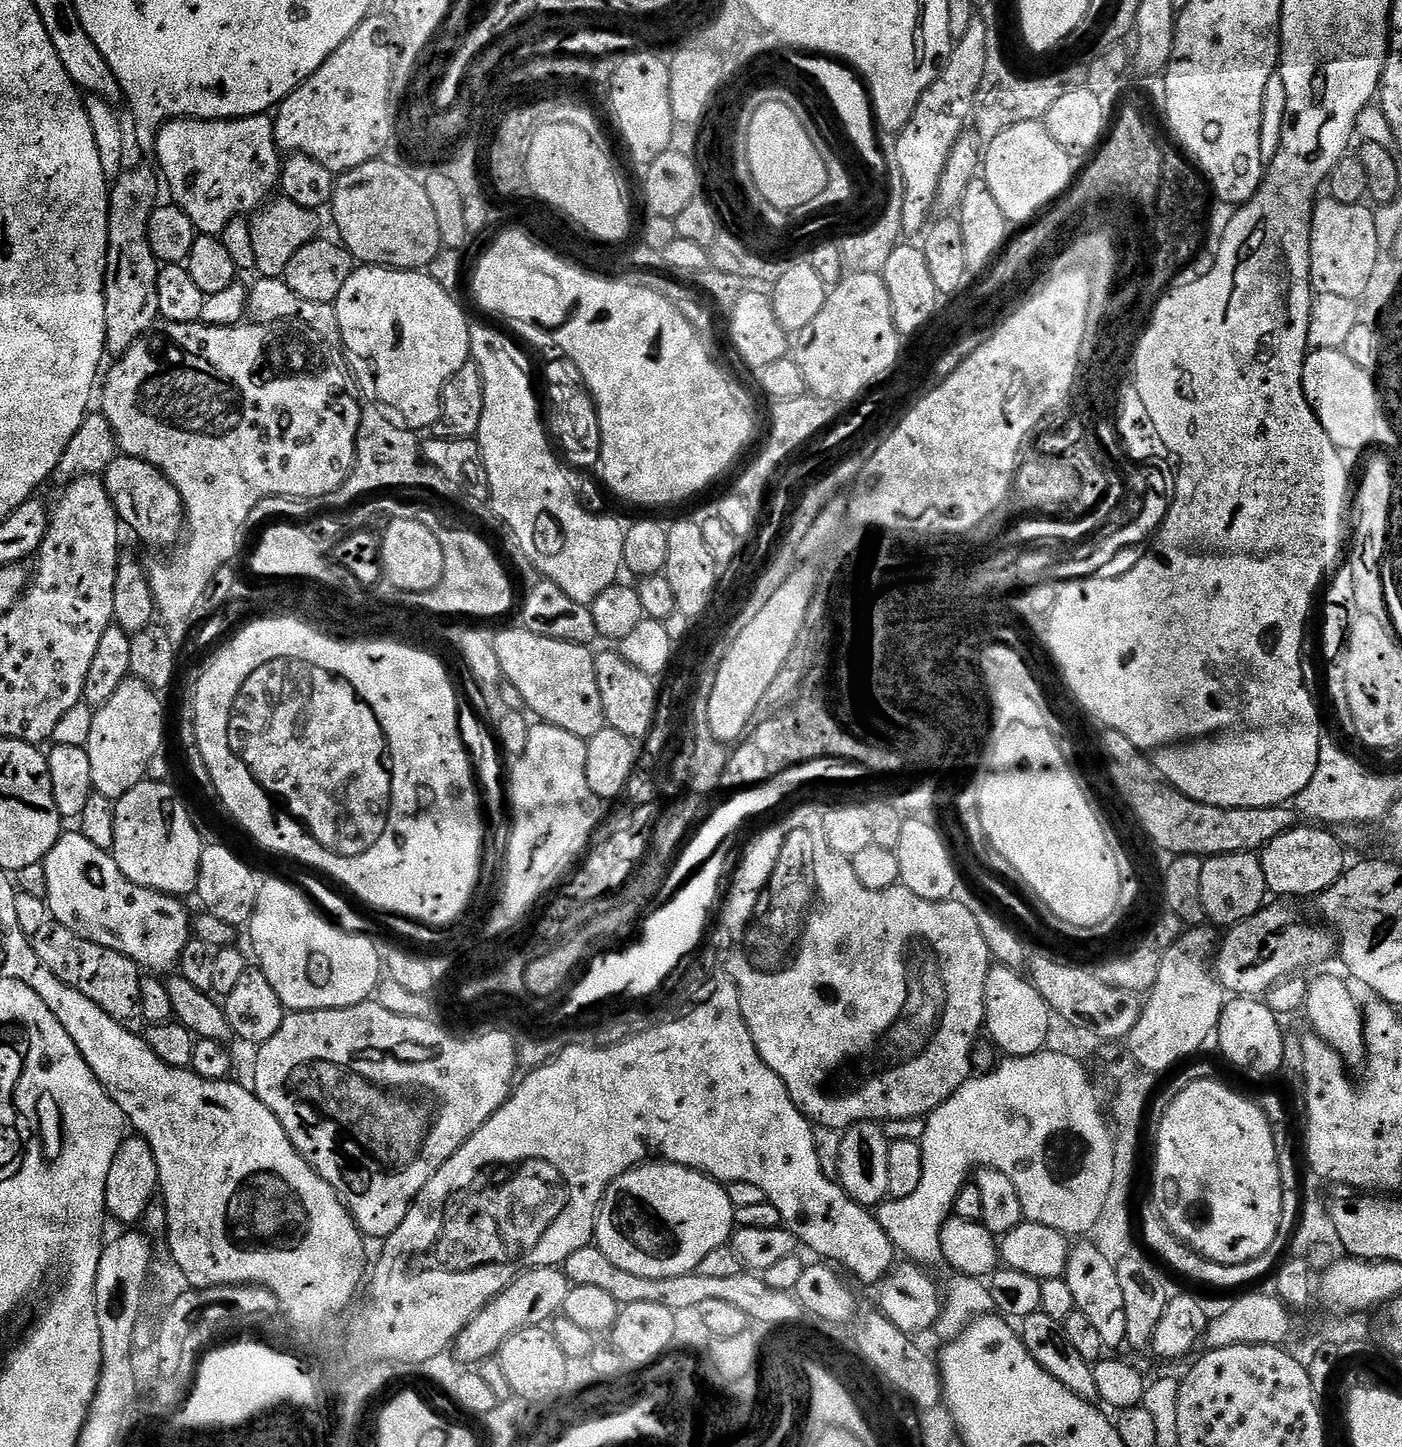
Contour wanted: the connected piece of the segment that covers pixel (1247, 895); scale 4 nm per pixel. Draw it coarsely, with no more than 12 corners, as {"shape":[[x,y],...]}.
{"shape":[[1259,855],[1207,857],[1201,888],[1216,926],[1240,924],[1270,896]]}

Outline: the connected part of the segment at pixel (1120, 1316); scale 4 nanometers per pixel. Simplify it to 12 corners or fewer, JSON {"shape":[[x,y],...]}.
{"shape":[[1071,1245],[1062,1278],[1105,1350],[1126,1344],[1113,1257]]}

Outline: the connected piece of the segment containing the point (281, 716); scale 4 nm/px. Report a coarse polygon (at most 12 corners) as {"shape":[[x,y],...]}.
{"shape":[[296,656],[232,697],[228,749],[276,820],[344,860],[390,830],[394,750]]}

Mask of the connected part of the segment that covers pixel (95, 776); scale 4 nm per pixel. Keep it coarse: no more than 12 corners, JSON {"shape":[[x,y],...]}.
{"shape":[[129,678],[94,711],[95,792],[118,801],[164,747],[161,693]]}

